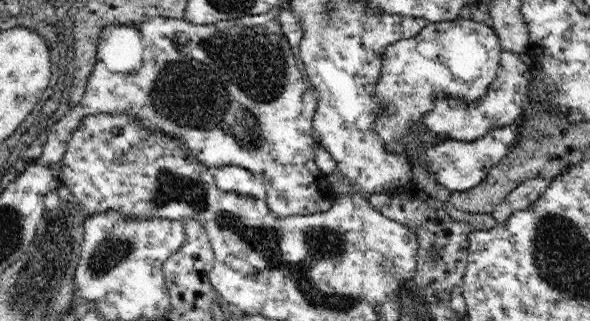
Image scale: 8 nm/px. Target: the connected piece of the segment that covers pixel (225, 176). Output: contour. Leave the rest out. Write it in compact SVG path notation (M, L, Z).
M236 165L216 167L213 172L218 188L257 199L267 197L263 181L250 170Z

